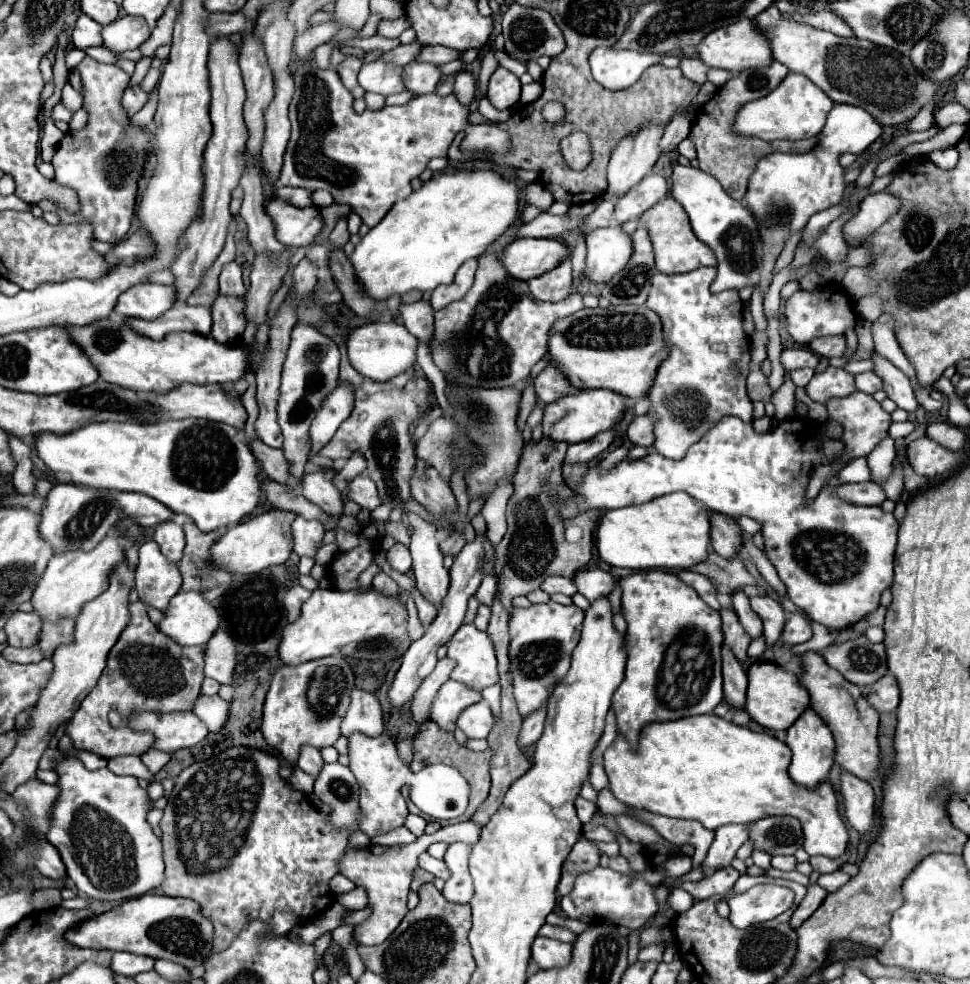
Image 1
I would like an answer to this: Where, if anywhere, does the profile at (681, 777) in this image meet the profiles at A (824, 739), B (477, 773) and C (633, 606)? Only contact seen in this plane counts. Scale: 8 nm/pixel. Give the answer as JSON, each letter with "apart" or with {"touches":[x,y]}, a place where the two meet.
{"A":{"touches":[791,777]},"B":"apart","C":{"touches":[651,724]}}

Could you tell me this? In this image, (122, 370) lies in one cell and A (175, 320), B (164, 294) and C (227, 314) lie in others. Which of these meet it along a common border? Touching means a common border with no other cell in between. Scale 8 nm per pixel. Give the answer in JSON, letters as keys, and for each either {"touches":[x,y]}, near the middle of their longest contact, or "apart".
{"A":{"touches":[165,334]},"B":{"touches":[120,316]},"C":{"touches":[222,344]}}

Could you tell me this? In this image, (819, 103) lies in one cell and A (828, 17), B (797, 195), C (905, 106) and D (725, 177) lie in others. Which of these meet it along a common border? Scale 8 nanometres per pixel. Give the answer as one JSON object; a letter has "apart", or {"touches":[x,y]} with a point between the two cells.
{"A":"apart","B":{"touches":[826,120]},"C":{"touches":[814,84]},"D":{"touches":[759,137]}}

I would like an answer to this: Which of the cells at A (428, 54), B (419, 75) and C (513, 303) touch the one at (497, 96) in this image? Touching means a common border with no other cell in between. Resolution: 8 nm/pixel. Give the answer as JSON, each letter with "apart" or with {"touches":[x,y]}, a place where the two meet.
{"A":"apart","B":"apart","C":"apart"}

